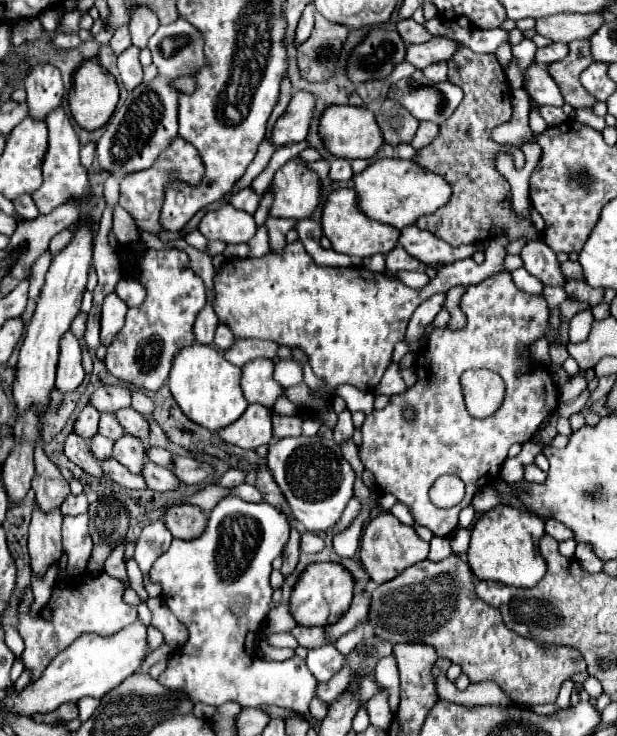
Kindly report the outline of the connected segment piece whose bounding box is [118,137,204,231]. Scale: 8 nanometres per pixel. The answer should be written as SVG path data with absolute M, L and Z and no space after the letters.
M176 137L170 143L170 147L166 147L166 151L162 151L162 155L158 155L158 159L154 161L154 167L136 171L134 175L126 175L126 179L120 181L120 201L118 203L136 219L136 225L142 231L164 231L164 229L160 229L162 225L158 223L158 219L160 219L166 183L170 179L174 179L174 181L184 181L194 187L202 181L202 177L204 177L204 165L198 155L198 149L192 143L186 143L186 139Z

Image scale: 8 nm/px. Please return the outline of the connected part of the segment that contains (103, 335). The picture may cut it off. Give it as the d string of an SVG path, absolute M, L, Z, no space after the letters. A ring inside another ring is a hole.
M110 293L106 299L104 299L104 307L102 307L102 329L100 329L100 339L102 343L108 347L114 339L114 335L122 329L124 325L124 317L126 317L126 303L116 295L116 293Z

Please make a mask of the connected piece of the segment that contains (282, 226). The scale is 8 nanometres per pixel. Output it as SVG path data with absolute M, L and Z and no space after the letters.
M270 217L266 223L268 229L268 237L270 237L270 251L272 253L280 253L286 247L286 233L290 229L294 229L296 221L294 219L274 219Z

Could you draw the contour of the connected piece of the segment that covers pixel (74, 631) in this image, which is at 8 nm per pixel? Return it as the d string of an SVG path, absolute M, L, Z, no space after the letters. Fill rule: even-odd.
M94 573L94 575L84 575L80 581L70 583L70 585L54 585L52 587L52 597L46 603L50 609L50 619L42 617L40 613L30 615L30 605L34 603L34 595L30 589L26 589L24 597L18 601L18 633L26 643L26 649L22 653L22 663L30 671L30 681L36 681L46 665L60 653L64 651L76 637L84 633L96 633L96 635L112 635L120 631L122 627L134 623L138 619L138 609L134 605L124 603L124 585L106 575L106 573Z

